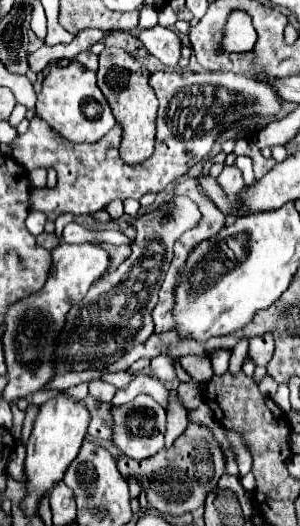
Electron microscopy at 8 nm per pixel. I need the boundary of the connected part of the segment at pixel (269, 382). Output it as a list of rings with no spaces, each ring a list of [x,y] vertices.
[[[266,374],[258,383],[258,388],[264,396],[273,398],[277,392],[278,383],[268,374]]]

